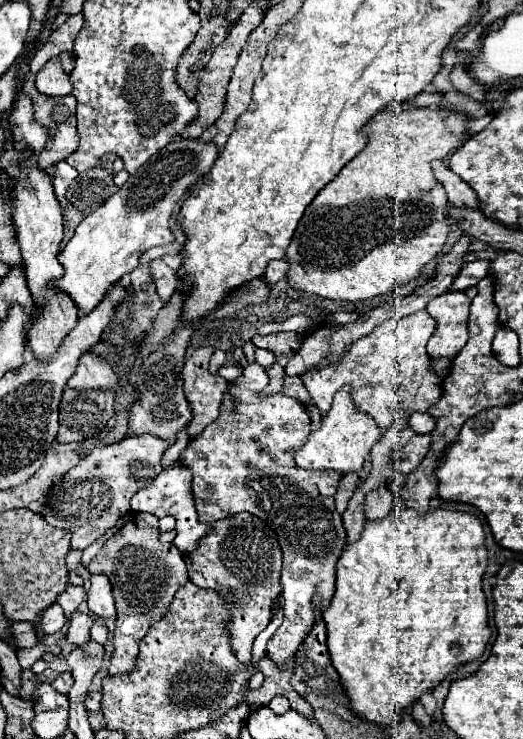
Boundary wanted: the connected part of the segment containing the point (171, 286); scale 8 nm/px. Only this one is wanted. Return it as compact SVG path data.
M163 259L151 261L149 267L151 267L151 277L153 277L153 283L155 283L155 289L157 289L159 297L161 297L161 301L169 301L169 297L173 295L173 291L179 285L177 271L173 271L171 267L167 267L163 263Z

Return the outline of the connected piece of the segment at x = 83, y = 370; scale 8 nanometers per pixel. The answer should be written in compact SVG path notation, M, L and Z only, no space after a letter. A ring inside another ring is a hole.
M85 351L83 357L79 357L77 371L67 383L73 389L109 389L117 391L119 389L119 379L109 367L109 363L91 351Z

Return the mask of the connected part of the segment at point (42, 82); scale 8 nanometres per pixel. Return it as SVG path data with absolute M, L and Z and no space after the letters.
M53 57L47 61L47 65L37 73L35 79L35 87L45 93L45 95L69 95L71 93L71 83L69 83L69 75L63 71L59 57Z

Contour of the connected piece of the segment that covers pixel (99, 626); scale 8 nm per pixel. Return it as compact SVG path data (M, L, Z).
M94 623L90 629L90 638L99 644L104 645L107 641L108 628L101 623Z

